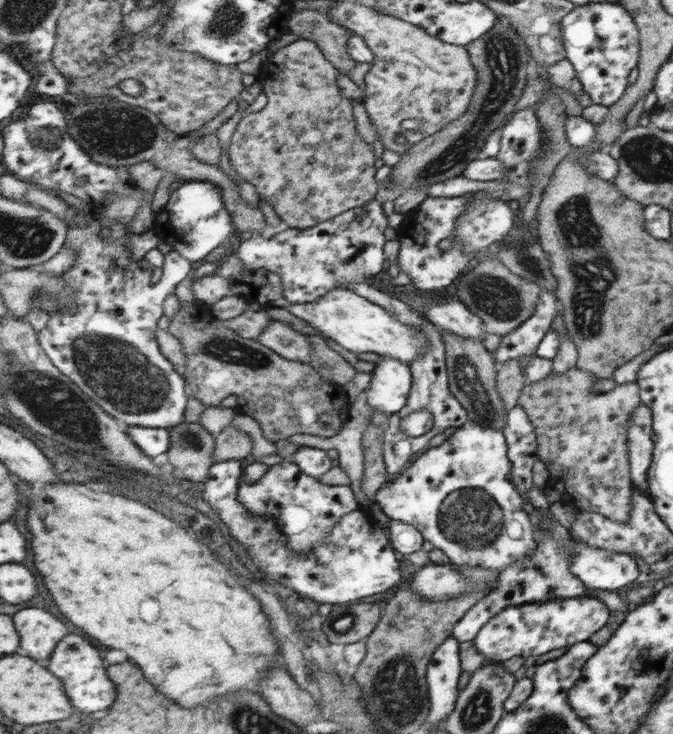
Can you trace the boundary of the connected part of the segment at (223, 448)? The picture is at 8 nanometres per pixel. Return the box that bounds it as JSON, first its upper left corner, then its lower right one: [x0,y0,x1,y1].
[214,425,256,464]

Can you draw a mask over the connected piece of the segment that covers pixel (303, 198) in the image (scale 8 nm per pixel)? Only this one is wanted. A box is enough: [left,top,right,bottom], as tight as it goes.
[230,42,378,228]

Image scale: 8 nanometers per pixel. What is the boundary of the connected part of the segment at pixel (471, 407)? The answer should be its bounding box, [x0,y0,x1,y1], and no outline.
[442,330,507,431]

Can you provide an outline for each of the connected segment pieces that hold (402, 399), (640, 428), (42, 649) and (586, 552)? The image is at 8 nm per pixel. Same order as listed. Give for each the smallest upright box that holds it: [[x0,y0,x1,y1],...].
[[362,355,413,415],[629,405,653,498],[16,608,70,660],[572,540,643,591]]

